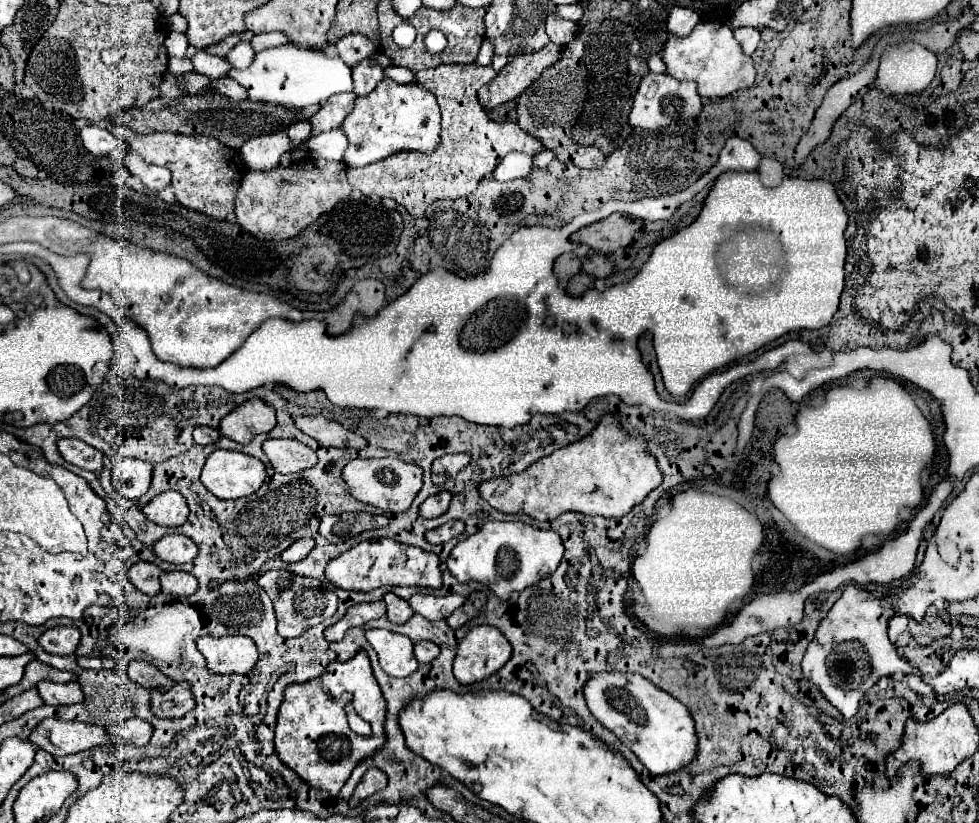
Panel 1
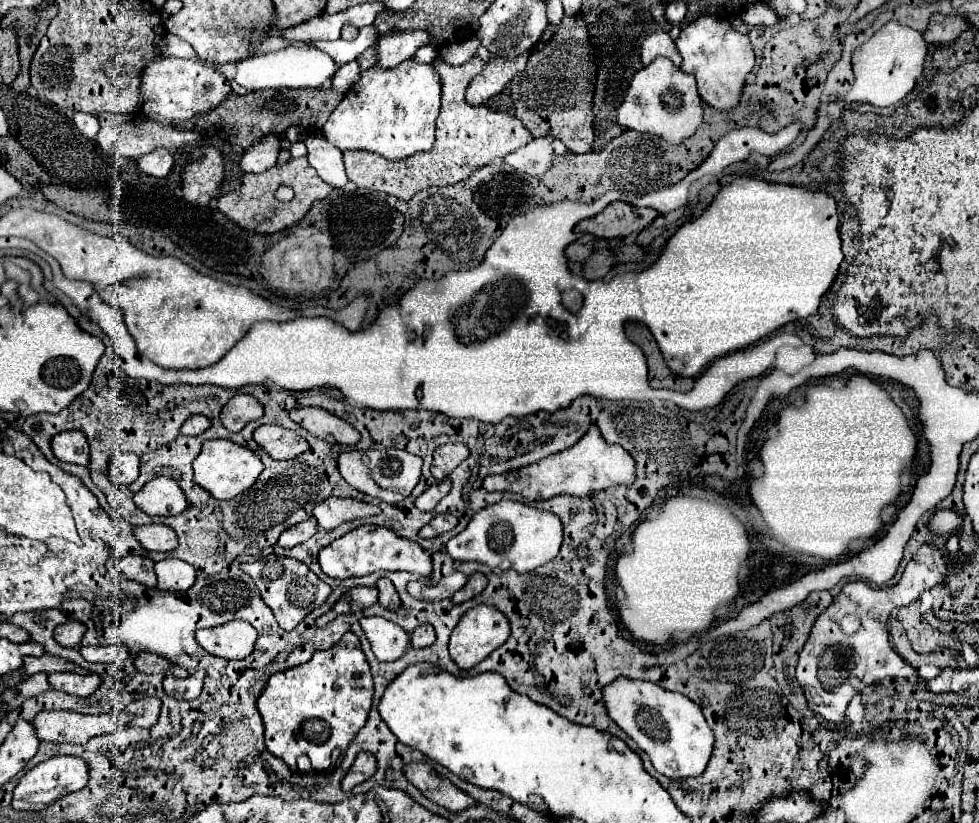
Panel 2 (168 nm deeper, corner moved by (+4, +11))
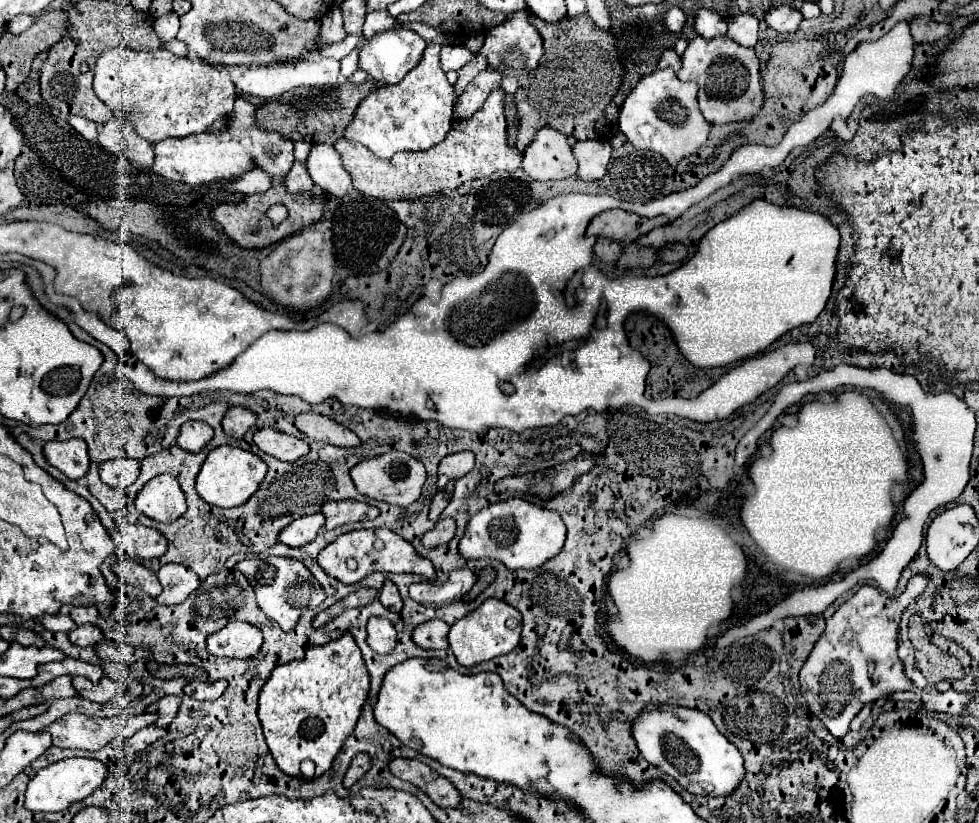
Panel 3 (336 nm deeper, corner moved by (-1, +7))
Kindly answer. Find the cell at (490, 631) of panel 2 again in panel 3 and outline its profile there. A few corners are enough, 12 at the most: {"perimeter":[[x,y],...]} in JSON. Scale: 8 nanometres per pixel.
{"perimeter":[[489,598],[451,626],[449,646],[469,668],[509,654],[521,614]]}

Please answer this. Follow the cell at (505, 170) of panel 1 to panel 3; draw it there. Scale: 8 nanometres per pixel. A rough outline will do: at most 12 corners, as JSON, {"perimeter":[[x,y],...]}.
{"perimeter":[[537,132],[523,152],[533,180],[563,180],[577,172],[567,136]]}

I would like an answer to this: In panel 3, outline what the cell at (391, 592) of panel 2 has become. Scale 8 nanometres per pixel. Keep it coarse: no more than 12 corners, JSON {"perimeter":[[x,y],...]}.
{"perimeter":[[385,580],[379,602],[391,612],[403,608],[399,590]]}

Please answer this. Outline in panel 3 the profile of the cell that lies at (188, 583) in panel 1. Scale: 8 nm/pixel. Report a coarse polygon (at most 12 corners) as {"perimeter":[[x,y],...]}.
{"perimeter":[[183,564],[157,572],[163,592],[159,604],[181,604],[201,584]]}

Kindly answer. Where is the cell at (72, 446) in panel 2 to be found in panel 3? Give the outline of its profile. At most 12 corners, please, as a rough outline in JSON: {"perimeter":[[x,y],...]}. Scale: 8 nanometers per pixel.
{"perimeter":[[81,438],[47,442],[49,464],[71,480],[89,470],[87,442]]}

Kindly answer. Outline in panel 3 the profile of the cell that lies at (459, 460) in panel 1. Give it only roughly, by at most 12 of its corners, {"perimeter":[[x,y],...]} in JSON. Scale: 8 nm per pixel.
{"perimeter":[[473,452],[445,456],[439,462],[437,488],[473,470]]}

